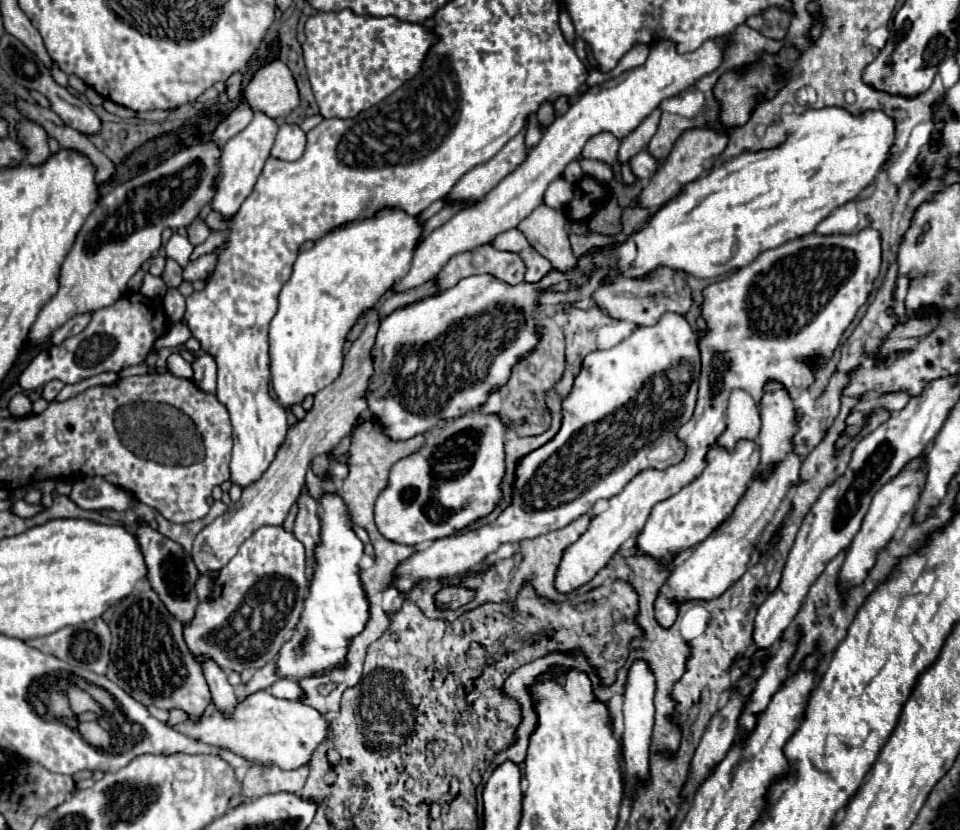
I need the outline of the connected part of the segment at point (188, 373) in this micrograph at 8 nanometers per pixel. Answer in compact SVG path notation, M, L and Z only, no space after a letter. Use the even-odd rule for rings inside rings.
M173 353L171 357L168 357L167 368L168 371L171 371L173 375L177 375L177 377L183 377L183 379L191 379L193 377L191 363L187 363L179 353Z

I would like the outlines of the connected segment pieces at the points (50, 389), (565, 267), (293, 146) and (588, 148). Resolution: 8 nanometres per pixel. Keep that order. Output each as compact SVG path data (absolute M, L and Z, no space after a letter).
M55 379L55 381L51 381L51 383L47 383L47 385L43 387L41 397L43 397L43 399L47 399L47 401L53 401L53 399L59 395L59 391L63 389L63 385L65 385L65 383L61 383L61 381L57 381L57 379Z
M543 203L517 227L523 231L531 247L549 259L553 269L561 273L577 267L577 257L573 255L569 237L565 233L565 219L567 215L563 211L551 209Z
M281 125L275 145L271 149L271 157L283 161L297 161L305 153L305 133L299 125Z
M599 133L595 137L589 139L589 143L585 145L585 151L583 151L583 159L595 159L595 161L601 161L605 165L609 165L615 173L615 181L623 183L623 177L621 177L621 163L617 159L617 151L619 151L619 139L611 133Z

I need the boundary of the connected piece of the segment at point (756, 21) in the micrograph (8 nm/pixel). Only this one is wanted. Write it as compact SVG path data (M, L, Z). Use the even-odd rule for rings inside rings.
M773 7L773 9L765 11L763 15L755 15L755 17L747 19L747 25L751 25L753 29L757 29L759 33L763 33L769 39L781 41L781 39L785 39L787 31L789 31L791 15L785 13L783 9Z

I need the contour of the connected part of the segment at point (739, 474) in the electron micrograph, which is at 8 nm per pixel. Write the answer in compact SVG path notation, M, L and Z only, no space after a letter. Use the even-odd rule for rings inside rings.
M753 441L737 443L735 451L727 451L715 445L709 451L707 461L707 467L695 481L653 507L643 531L635 541L639 555L649 555L653 559L669 563L681 551L687 551L707 539L711 531L715 531L715 527L719 527L719 523L723 523L731 515L731 511L747 491L747 485L759 467L759 447Z

